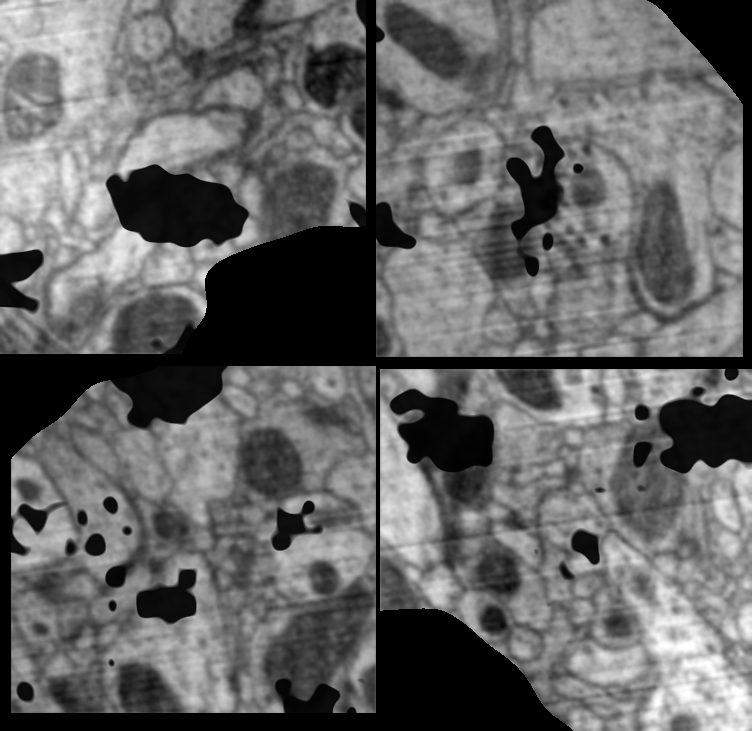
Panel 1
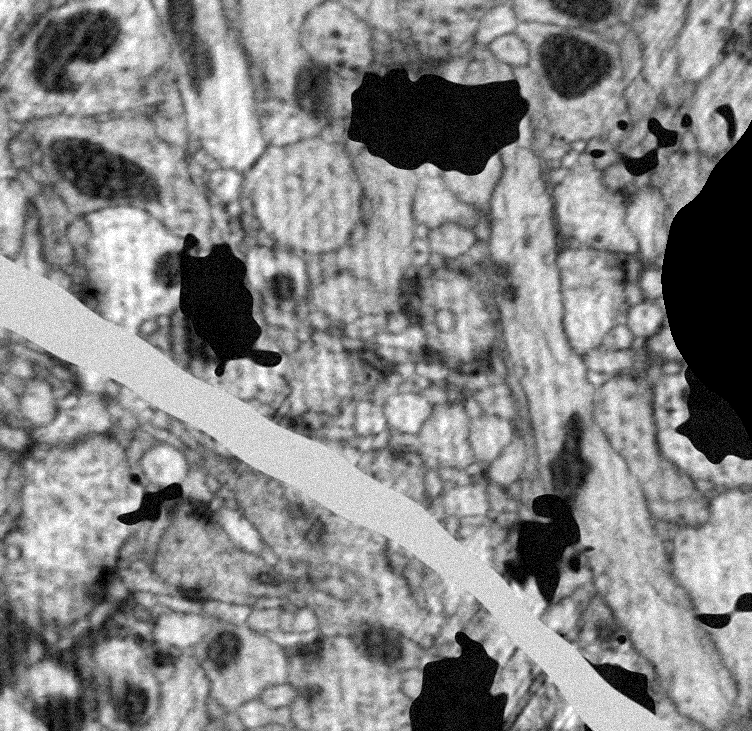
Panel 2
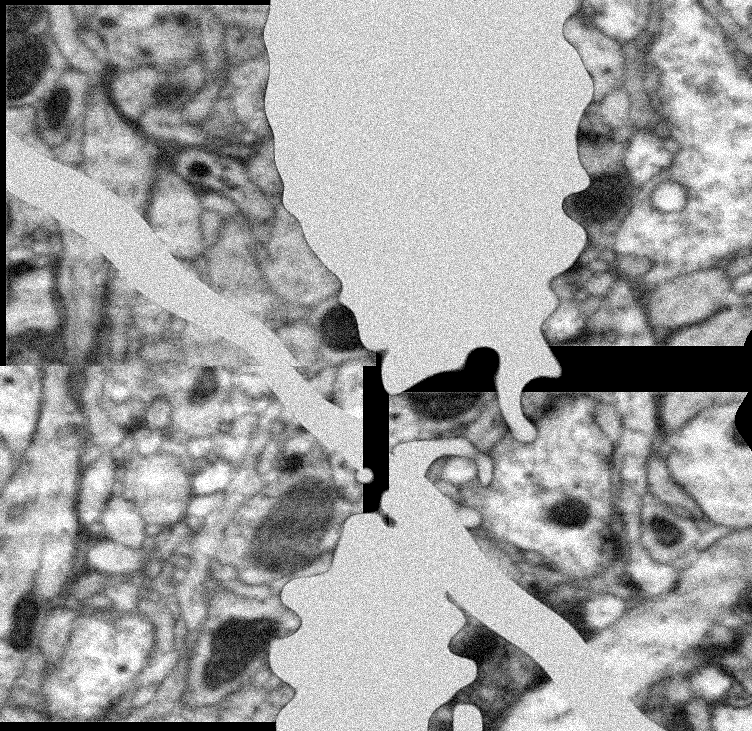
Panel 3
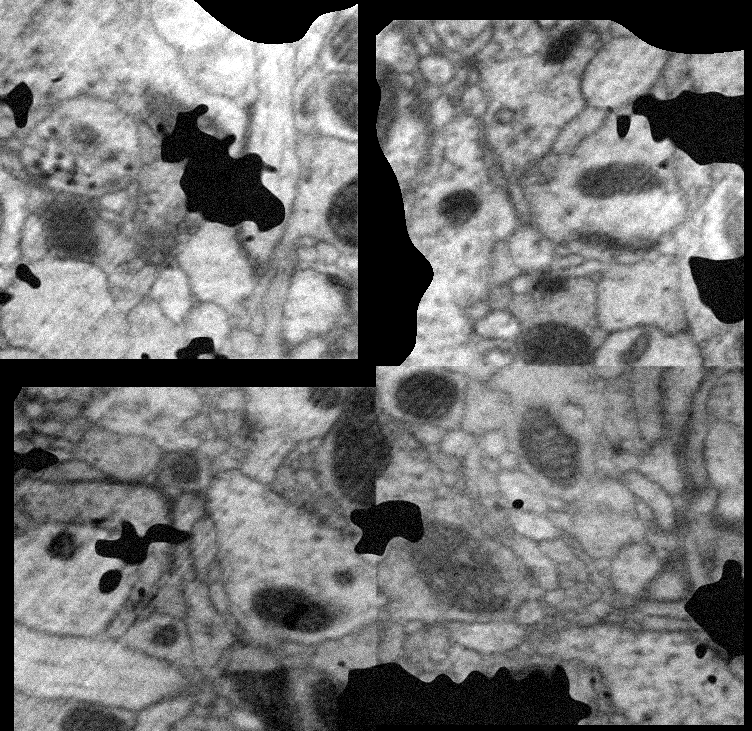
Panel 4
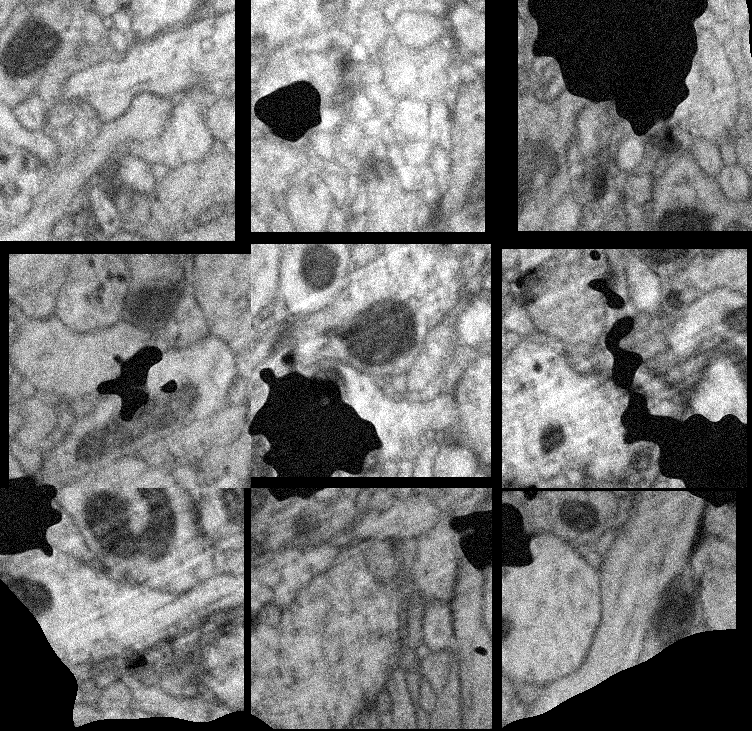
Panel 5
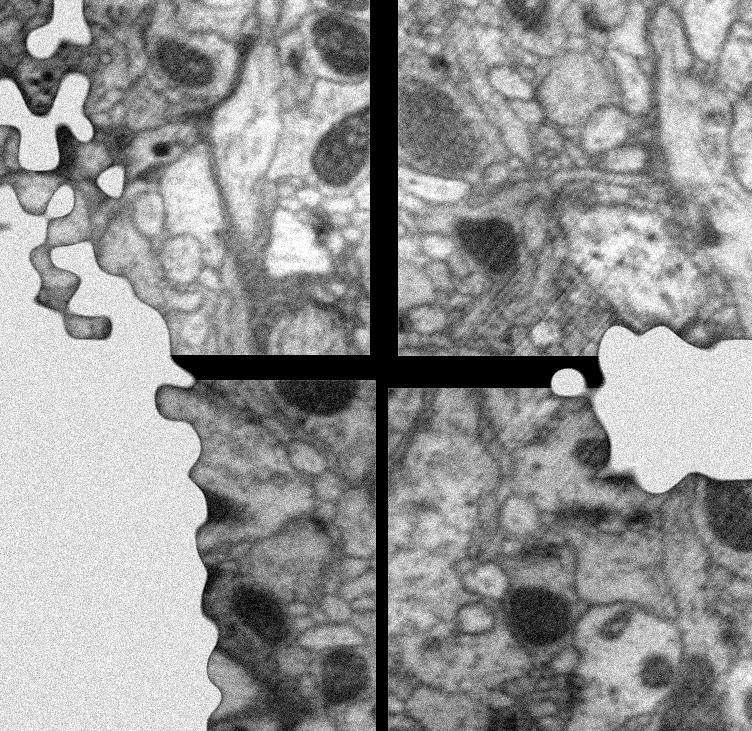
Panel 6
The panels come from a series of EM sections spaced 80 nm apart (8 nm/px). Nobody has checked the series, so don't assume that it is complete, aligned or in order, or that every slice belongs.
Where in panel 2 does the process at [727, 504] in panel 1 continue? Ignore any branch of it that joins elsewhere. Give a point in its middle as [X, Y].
[407, 411]

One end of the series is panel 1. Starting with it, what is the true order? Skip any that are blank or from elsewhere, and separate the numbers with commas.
1, 4, 6, 3, 5, 2

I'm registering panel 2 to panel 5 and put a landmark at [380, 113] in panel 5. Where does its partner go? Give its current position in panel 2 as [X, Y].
[415, 388]

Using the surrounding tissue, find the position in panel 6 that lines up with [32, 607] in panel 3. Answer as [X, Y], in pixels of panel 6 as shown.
[698, 205]

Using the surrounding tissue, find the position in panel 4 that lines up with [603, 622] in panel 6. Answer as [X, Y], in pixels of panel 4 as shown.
[624, 351]

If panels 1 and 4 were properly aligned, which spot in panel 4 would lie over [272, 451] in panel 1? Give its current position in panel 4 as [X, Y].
[547, 342]

